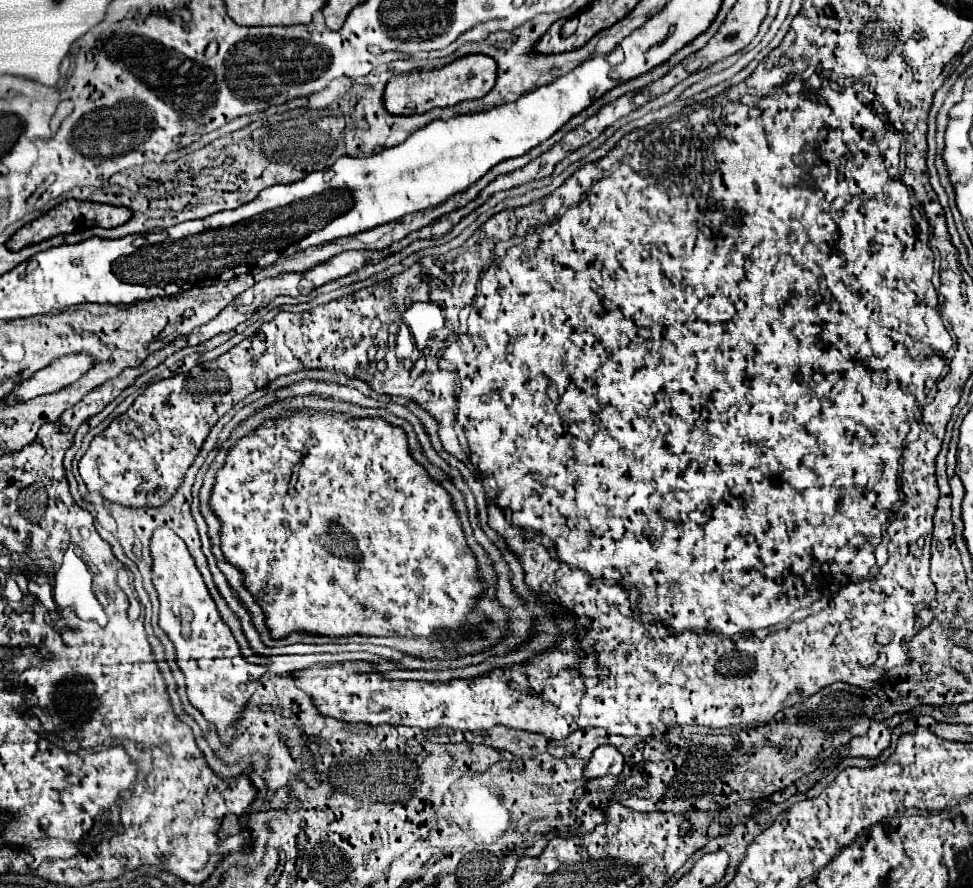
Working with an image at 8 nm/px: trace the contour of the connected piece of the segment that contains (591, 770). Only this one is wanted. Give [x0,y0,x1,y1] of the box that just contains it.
[584,746,624,778]

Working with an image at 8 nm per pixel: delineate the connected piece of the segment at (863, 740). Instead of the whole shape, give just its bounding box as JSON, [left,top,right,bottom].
[848,722,892,758]

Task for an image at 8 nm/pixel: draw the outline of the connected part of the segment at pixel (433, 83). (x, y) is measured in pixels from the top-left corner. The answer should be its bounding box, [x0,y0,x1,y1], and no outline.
[384,54,496,116]

